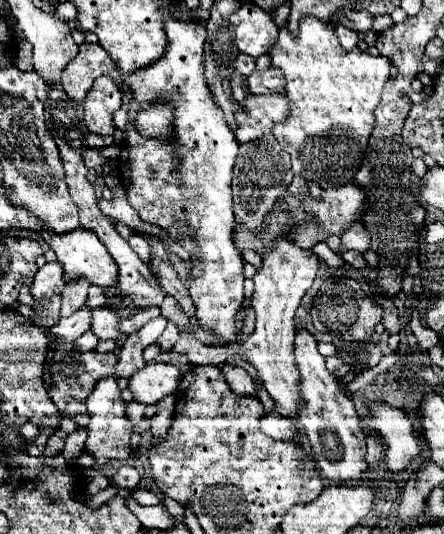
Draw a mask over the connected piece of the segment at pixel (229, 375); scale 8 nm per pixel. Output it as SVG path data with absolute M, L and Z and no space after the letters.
M223 364L221 370L223 370L227 382L231 384L233 392L245 394L245 396L255 396L255 382L243 368L237 368L237 366L231 366L231 364Z

